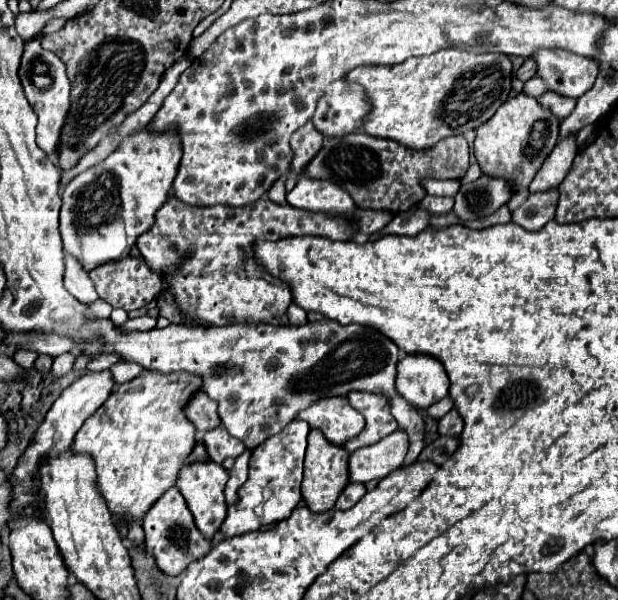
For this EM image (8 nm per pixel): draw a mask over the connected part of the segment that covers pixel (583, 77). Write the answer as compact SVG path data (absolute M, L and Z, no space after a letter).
M540 49L540 53L534 55L534 61L538 63L538 75L548 83L548 87L564 97L582 97L588 89L592 89L598 77L596 61L562 49Z

